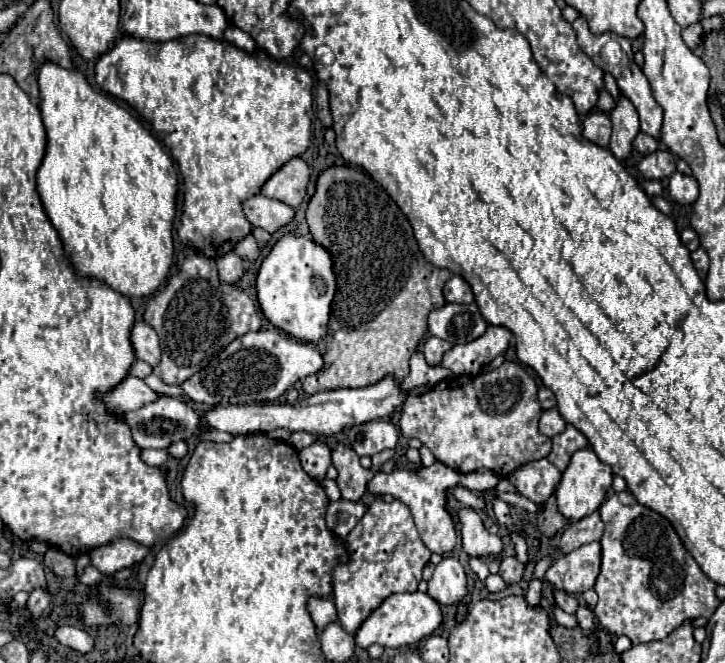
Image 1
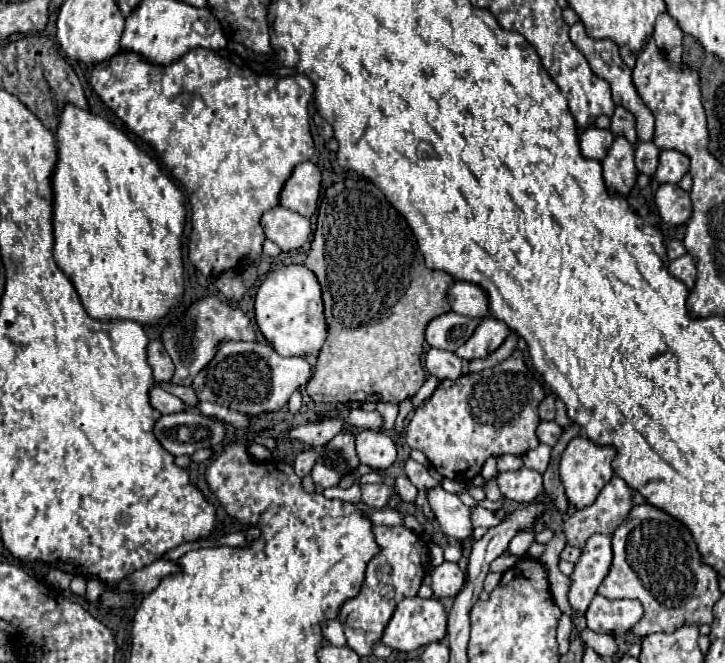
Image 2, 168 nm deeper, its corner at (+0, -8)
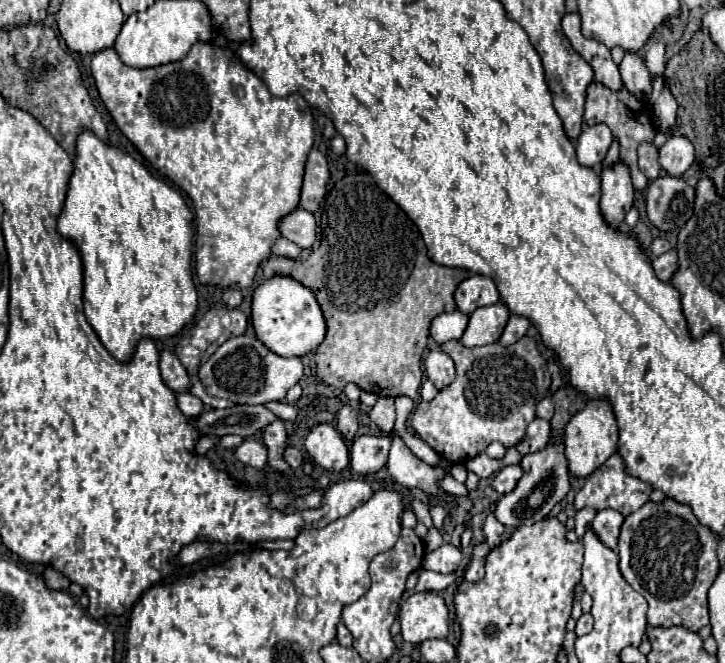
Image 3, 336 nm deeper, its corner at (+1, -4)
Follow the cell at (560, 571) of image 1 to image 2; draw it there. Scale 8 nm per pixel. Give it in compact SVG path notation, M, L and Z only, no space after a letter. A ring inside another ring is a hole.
M593 535L585 549L581 551L579 561L575 563L573 573L569 575L569 603L573 611L585 613L591 599L597 593L597 587L605 579L611 567L611 537L609 535Z

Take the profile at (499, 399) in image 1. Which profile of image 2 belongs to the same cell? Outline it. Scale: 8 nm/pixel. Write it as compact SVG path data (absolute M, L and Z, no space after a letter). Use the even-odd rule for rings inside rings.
M513 351L509 359L493 369L469 373L455 381L441 381L431 399L415 409L405 427L405 439L411 449L427 455L439 475L457 483L469 483L481 473L489 457L521 457L539 445L535 429L541 421L537 407L543 397L545 391L527 369L521 351Z

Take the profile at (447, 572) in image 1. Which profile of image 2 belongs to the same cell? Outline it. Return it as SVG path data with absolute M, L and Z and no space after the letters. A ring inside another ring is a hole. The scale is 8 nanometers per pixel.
M443 561L435 571L433 571L433 595L437 599L455 599L457 593L461 591L465 583L465 573L459 569L457 563L449 563L449 561Z

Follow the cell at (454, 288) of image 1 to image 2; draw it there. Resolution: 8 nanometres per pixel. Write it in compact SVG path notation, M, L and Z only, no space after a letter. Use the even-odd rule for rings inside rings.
M457 281L449 291L447 291L447 301L451 305L451 311L459 315L467 315L473 319L485 317L489 313L487 307L487 297L479 285L467 283L467 281Z

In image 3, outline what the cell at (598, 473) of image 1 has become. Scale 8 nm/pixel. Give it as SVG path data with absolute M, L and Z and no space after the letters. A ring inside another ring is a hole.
M588 399L584 409L572 415L564 429L564 443L566 443L566 457L568 469L576 477L588 477L596 471L618 447L618 425L614 419L614 411L608 399Z

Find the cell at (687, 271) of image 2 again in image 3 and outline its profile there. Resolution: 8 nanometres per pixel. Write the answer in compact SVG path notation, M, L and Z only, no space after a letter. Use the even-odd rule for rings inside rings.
M670 249L668 253L656 257L656 259L652 261L652 269L654 269L654 273L656 273L656 277L658 277L660 281L670 281L670 277L672 277L674 271L678 269L678 255L676 255L676 251Z

